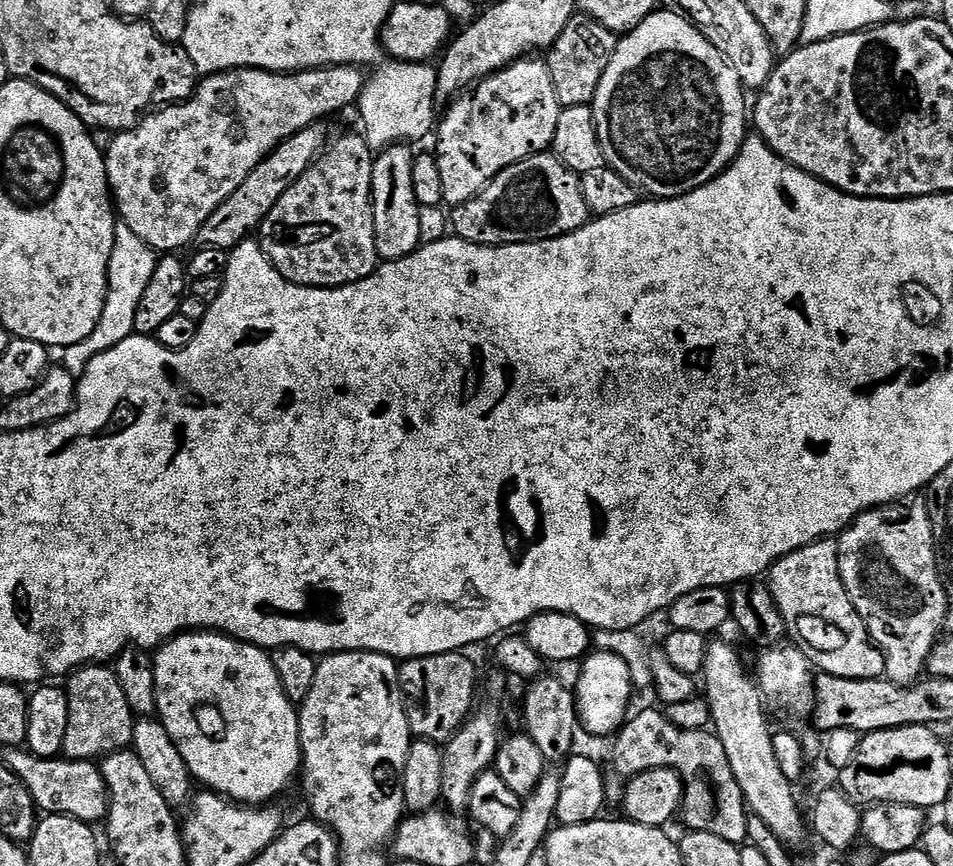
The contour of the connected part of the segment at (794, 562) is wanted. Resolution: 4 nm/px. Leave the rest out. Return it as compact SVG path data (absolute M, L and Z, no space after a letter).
M835 539L815 540L810 546L783 556L768 569L766 583L770 594L774 594L774 602L778 602L778 610L782 610L787 635L796 639L793 640L795 647L800 648L823 675L851 680L879 680L884 676L884 656L872 643L858 610L854 610L854 602L850 602L850 594L846 594L846 586L840 581Z

